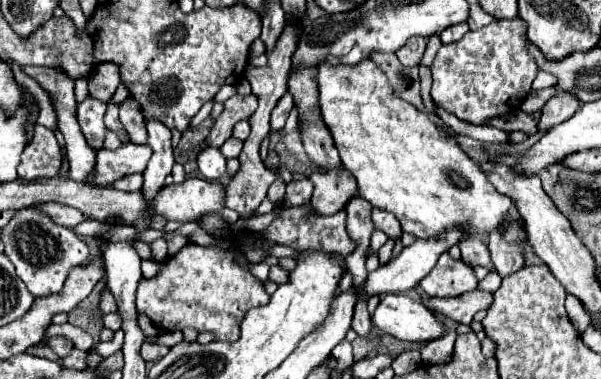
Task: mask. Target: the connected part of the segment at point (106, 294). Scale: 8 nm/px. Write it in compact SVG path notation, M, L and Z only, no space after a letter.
M107 288L101 292L99 308L101 308L101 312L103 312L103 314L109 314L109 312L117 312L117 310L115 310L115 300L111 298L111 292L109 292Z

